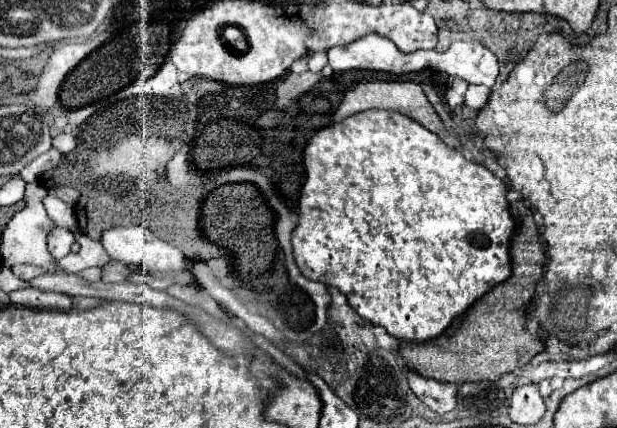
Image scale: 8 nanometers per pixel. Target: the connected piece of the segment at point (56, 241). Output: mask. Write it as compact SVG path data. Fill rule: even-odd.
M52 229L48 235L48 249L54 255L54 259L62 259L70 253L70 245L74 243L74 235L68 229Z

